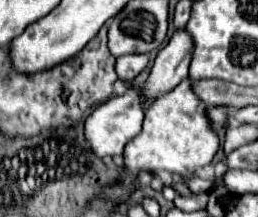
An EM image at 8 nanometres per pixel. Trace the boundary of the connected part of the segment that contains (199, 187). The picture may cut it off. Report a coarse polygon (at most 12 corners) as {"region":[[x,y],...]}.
{"region":[[194,177],[184,182],[194,194],[208,194],[211,180]]}

